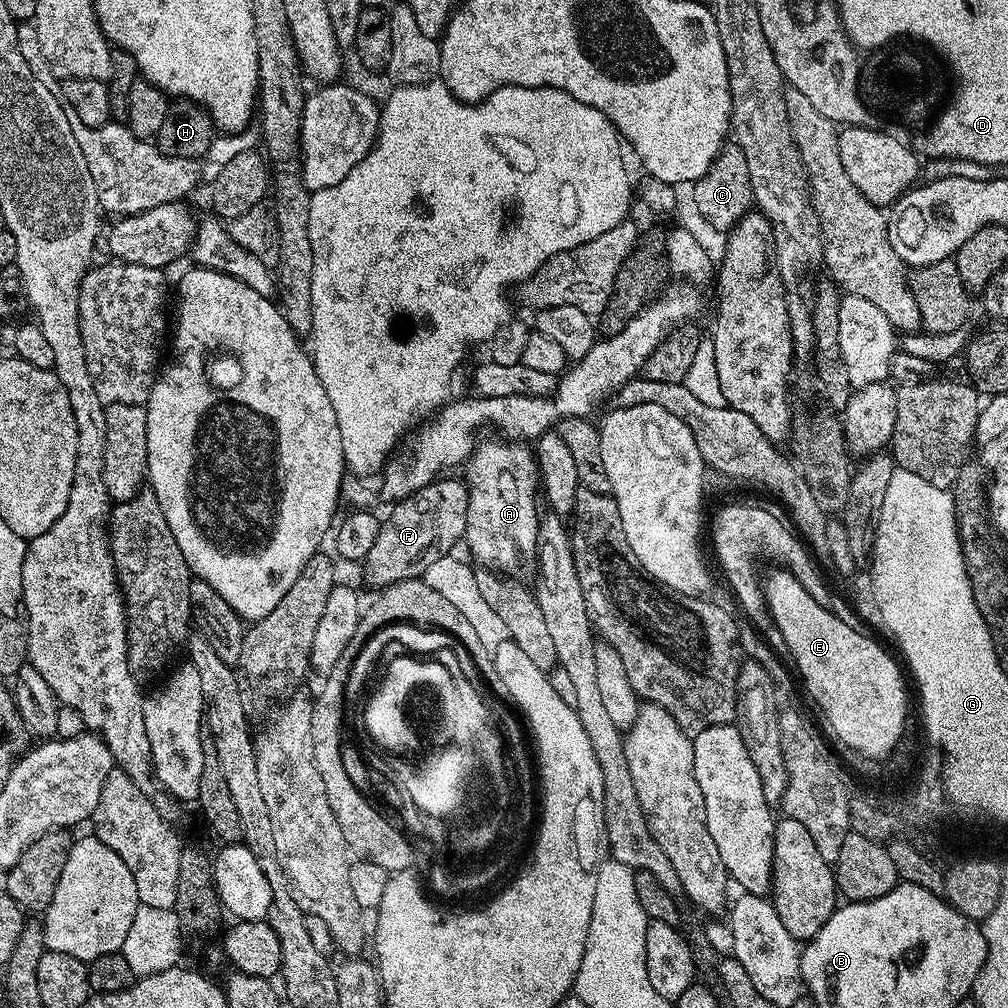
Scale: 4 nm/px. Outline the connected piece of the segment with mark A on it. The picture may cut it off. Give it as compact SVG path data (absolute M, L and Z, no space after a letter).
M496 438L477 443L462 468L462 476L468 486L468 509L463 543L472 551L473 561L481 560L483 567L495 570L513 580L527 581L536 570L536 547L541 513L536 512L538 500L538 471L536 453L527 443L513 442L508 438Z

